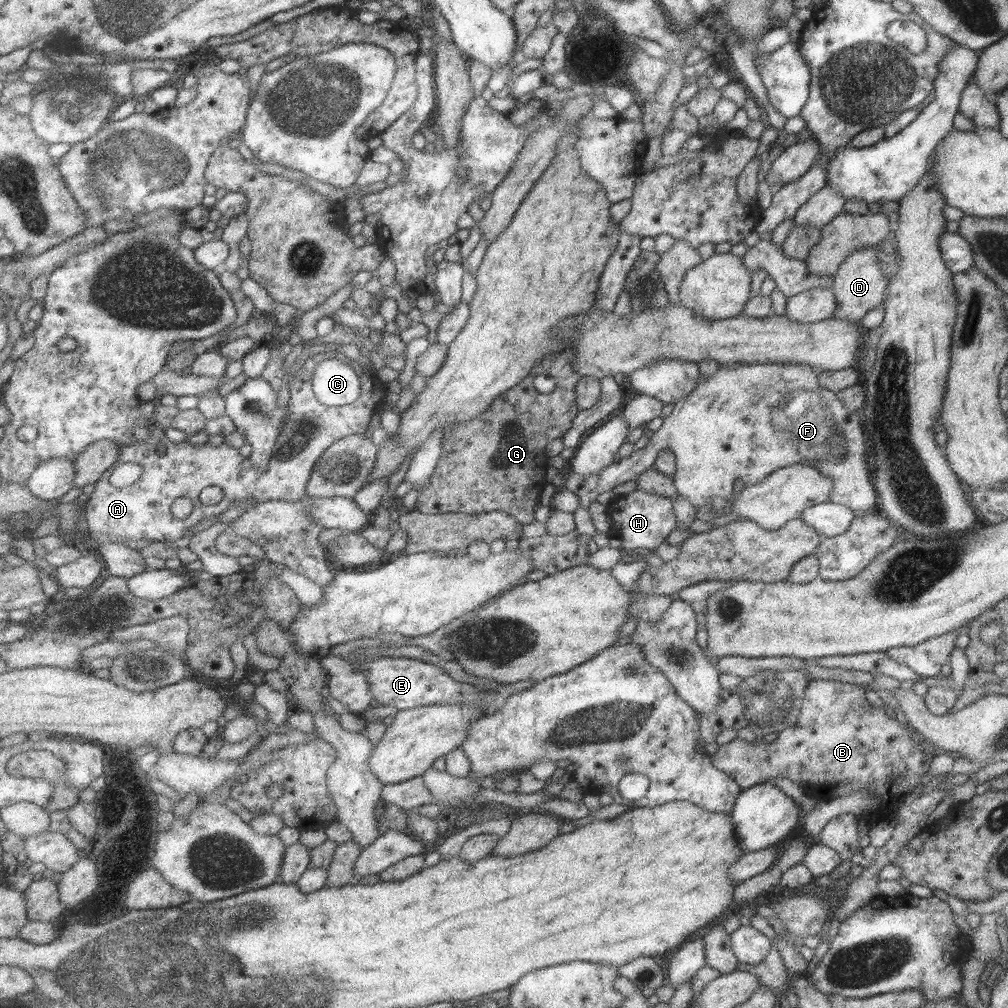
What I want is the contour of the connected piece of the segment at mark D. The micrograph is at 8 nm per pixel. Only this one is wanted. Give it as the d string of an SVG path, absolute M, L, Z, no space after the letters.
M878 245L854 250L842 260L830 286L833 299L839 305L832 312L834 318L843 318L851 324L861 323L866 312L882 304L887 292L888 281L879 270L878 258L876 258L877 251Z

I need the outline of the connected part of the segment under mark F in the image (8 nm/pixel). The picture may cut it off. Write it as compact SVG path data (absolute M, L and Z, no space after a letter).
M721 364L713 376L698 378L695 388L672 406L671 412L662 419L661 426L655 432L650 432L642 449L634 450L627 458L620 459L617 463L612 462L595 474L582 476L573 472L564 480L562 487L579 495L580 509L589 509L589 505L599 494L611 491L616 484L635 479L640 472L654 466L658 451L667 449L673 453L676 464L672 476L676 495L693 506L698 524L721 515L711 511L712 498L731 498L735 480L752 485L777 468L792 464L817 467L824 476L830 478L832 487L828 502L841 504L851 511L861 510L867 513L868 509L878 508L878 498L863 459L865 440L859 418L861 413L849 412L837 400L836 393L819 386L816 373L808 364Z

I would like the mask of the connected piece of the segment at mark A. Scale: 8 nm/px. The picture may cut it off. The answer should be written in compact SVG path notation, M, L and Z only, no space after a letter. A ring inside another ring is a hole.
M328 350L308 357L302 364L302 367L297 371L297 374L289 385L289 390L285 394L290 415L284 424L284 431L281 433L280 439L276 442L276 446L272 450L272 459L268 466L268 471L261 472L255 468L252 460L245 456L241 456L238 448L223 442L218 446L210 446L208 444L191 444L185 442L173 442L168 436L163 435L153 437L149 434L145 443L135 441L131 446L125 448L119 455L116 465L125 464L125 462L138 462L144 465L143 476L131 486L127 488L117 488L110 481L111 470L105 471L105 474L89 489L89 500L87 503L86 520L89 532L92 539L99 540L103 546L106 544L123 544L118 543L116 539L122 540L147 540L147 541L165 541L173 542L187 535L188 530L199 524L200 522L214 521L216 518L225 513L233 505L259 505L271 500L284 501L287 503L295 503L303 500L307 493L308 482L310 481L315 463L320 459L320 456L330 447L333 446L339 439L345 437L371 432L371 426L374 415L377 413L377 408L384 402L389 384L380 379L373 371L367 371L362 367L359 360L345 359L354 369L360 374L362 380L361 396L353 403L341 407L323 405L317 398L313 386L313 375L321 362L325 359L332 358L334 353ZM164 444L166 451L162 456L157 452L157 446ZM203 488L220 488L224 491L223 498L214 502L210 506L201 504L199 494ZM187 497L192 499L194 509L191 515L184 520L178 520L171 512L171 506L177 498Z

